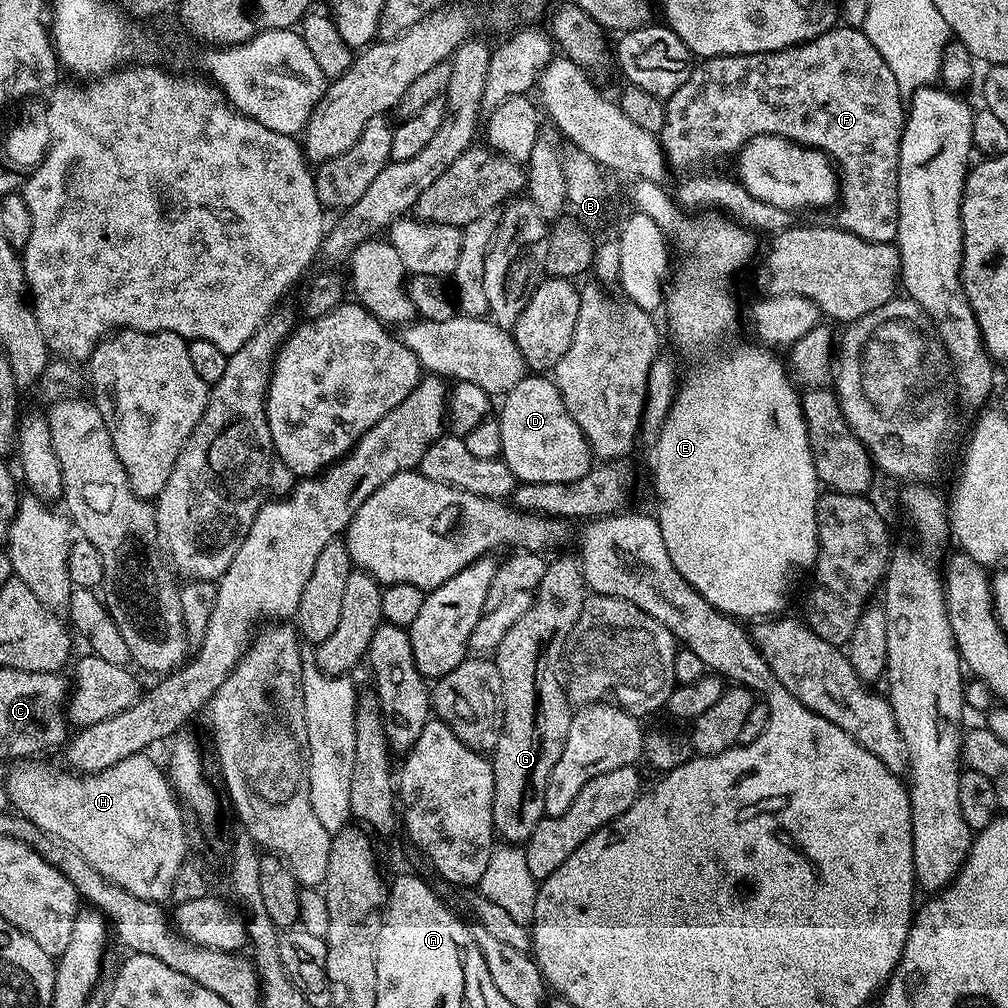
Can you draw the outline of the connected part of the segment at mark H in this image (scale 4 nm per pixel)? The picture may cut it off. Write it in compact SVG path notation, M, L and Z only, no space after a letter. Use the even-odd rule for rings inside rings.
M137 754L135 756L122 758L101 772L89 771L87 774L84 774L86 776L75 776L72 772L59 772L58 769L51 768L50 765L43 764L43 762L38 759L40 758L20 758L13 763L16 765L9 770L8 778L6 778L9 805L11 805L19 815L24 816L30 822L34 822L34 826L38 826L42 829L47 836L62 838L62 842L74 846L74 850L78 850L78 854L82 854L82 858L86 858L86 862L90 862L90 866L94 866L94 870L98 870L98 874L105 876L110 883L117 884L119 887L128 891L130 895L137 896L138 898L146 898L149 901L155 902L167 901L172 894L174 874L178 872L178 866L182 866L186 862L184 847L187 846L188 840L184 837L185 813L178 803L176 793L172 790L165 769L161 767L161 765L159 768L159 766L148 757L148 754Z

